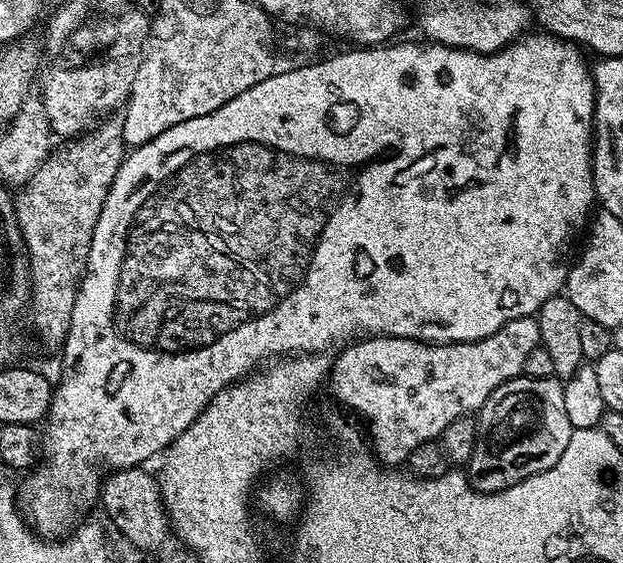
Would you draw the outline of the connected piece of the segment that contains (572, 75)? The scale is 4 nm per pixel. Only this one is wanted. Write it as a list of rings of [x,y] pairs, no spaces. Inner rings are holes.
[[[527,34],[518,40],[514,40],[513,43],[508,44],[506,48],[499,52],[488,53],[466,52],[464,48],[450,48],[444,44],[430,42],[422,42],[423,44],[395,44],[399,42],[391,42],[386,46],[359,46],[351,50],[355,52],[337,53],[332,60],[319,60],[316,64],[307,64],[304,68],[291,68],[288,72],[276,71],[274,76],[265,78],[265,82],[257,82],[257,86],[245,90],[245,94],[237,94],[237,98],[233,98],[225,106],[213,110],[213,114],[205,114],[201,118],[189,118],[189,122],[177,122],[177,126],[169,126],[169,130],[165,130],[165,134],[157,134],[157,138],[132,147],[124,155],[123,165],[117,170],[117,178],[113,178],[111,189],[105,198],[101,214],[97,218],[97,226],[93,230],[93,242],[89,250],[91,275],[79,281],[79,293],[73,306],[71,325],[67,331],[67,339],[61,345],[63,373],[59,376],[59,382],[57,380],[54,385],[51,408],[48,409],[45,423],[41,428],[42,459],[38,461],[34,471],[27,474],[32,474],[32,476],[25,477],[23,485],[18,485],[17,488],[17,503],[24,517],[38,535],[44,538],[59,538],[68,533],[76,523],[75,515],[79,512],[79,500],[83,504],[91,504],[94,500],[96,503],[100,499],[101,477],[104,475],[103,468],[107,468],[106,470],[138,468],[144,462],[147,462],[143,460],[151,460],[155,455],[158,457],[160,454],[166,453],[169,445],[198,418],[201,410],[205,410],[208,402],[221,390],[225,390],[228,384],[237,384],[240,380],[252,375],[258,369],[255,367],[258,366],[259,360],[267,360],[270,356],[287,358],[292,354],[323,354],[328,351],[327,347],[330,344],[335,344],[338,340],[343,340],[342,342],[350,341],[356,334],[396,336],[397,338],[409,338],[410,340],[424,340],[426,344],[473,342],[501,330],[501,326],[505,326],[510,320],[516,320],[522,316],[535,316],[539,308],[545,306],[545,302],[549,302],[549,298],[558,296],[564,291],[569,264],[568,261],[563,261],[563,251],[566,250],[567,243],[571,240],[571,231],[574,228],[581,227],[583,223],[583,227],[588,223],[589,217],[592,215],[591,203],[594,205],[597,200],[595,179],[591,173],[593,123],[595,120],[595,78],[589,64],[587,68],[587,60],[582,56],[584,53],[576,45],[560,40],[558,36],[548,34],[531,35]],[[227,140],[259,140],[259,144],[263,144],[263,156],[267,156],[267,160],[259,160],[259,148],[255,148],[255,152],[251,152],[251,144],[247,144],[247,224],[251,224],[251,208],[255,208],[255,224],[323,224],[323,248],[319,248],[319,256],[315,256],[315,268],[311,268],[311,276],[307,276],[307,284],[303,284],[303,288],[299,288],[299,292],[295,292],[295,296],[291,296],[291,300],[287,300],[287,304],[283,304],[283,308],[279,308],[279,312],[271,312],[271,316],[263,316],[263,320],[255,320],[255,324],[247,324],[247,328],[239,328],[239,332],[231,332],[231,336],[223,336],[223,340],[219,340],[219,344],[215,344],[215,348],[207,348],[207,352],[195,352],[195,356],[151,356],[151,352],[139,352],[139,348],[131,348],[131,344],[123,344],[123,340],[111,340],[111,296],[115,296],[115,272],[119,272],[119,256],[123,256],[123,228],[127,228],[127,220],[131,220],[131,212],[135,212],[135,208],[139,208],[139,200],[143,200],[143,196],[147,196],[147,192],[151,192],[151,188],[155,188],[155,184],[159,184],[159,176],[163,176],[163,172],[171,172],[171,168],[175,168],[175,164],[183,164],[183,160],[187,160],[187,156],[191,156],[191,152],[203,152],[203,148],[211,148],[211,144],[227,144]]]

